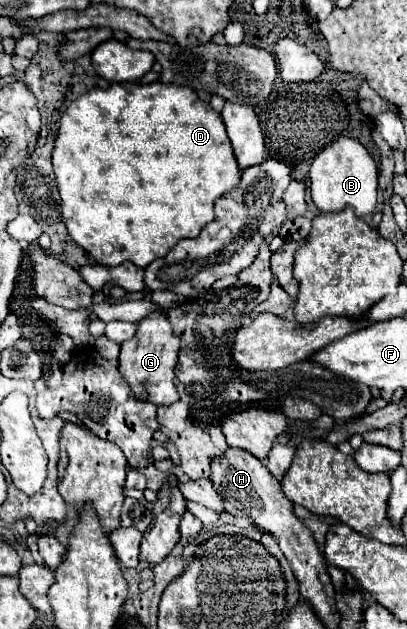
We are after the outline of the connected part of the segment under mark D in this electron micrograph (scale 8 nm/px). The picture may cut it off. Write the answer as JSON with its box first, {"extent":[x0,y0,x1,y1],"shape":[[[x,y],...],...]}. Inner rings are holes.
{"extent":[52,82,242,268],"shape":[[[162,82],[112,84],[108,90],[94,88],[92,92],[76,98],[60,118],[58,138],[56,138],[56,146],[52,152],[52,166],[54,166],[54,174],[56,174],[56,186],[58,186],[58,192],[62,198],[62,216],[66,220],[68,234],[74,238],[74,242],[80,244],[96,262],[100,262],[104,266],[118,266],[118,264],[130,260],[140,268],[146,268],[152,260],[168,254],[176,246],[178,240],[196,238],[200,234],[200,230],[208,222],[214,220],[214,202],[220,196],[224,196],[226,192],[234,190],[238,186],[240,174],[242,174],[220,114],[208,102],[202,102],[192,88],[176,86],[176,84],[162,84]]]}

